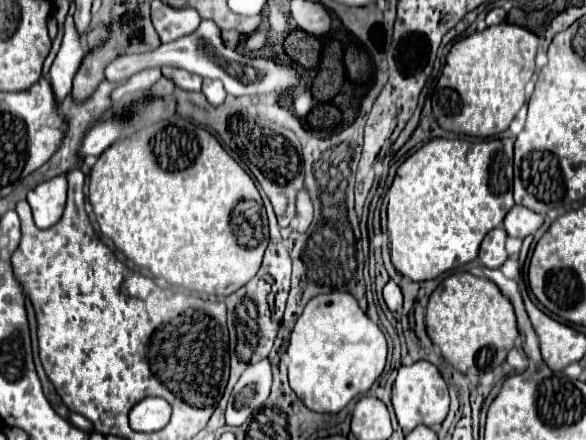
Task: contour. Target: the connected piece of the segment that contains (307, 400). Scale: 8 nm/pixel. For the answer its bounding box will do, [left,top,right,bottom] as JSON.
[288,290,388,414]

